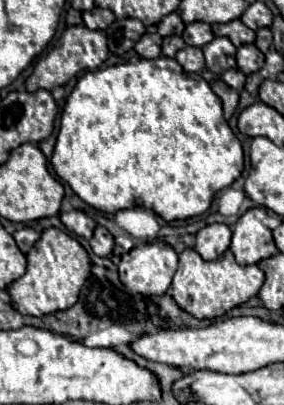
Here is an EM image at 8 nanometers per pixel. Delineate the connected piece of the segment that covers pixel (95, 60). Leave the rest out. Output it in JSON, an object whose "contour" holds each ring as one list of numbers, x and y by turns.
{"contour":[[85,25,69,27,61,35,61,39,53,45,53,49,45,57,41,57,37,61,31,77,27,79,27,91,39,91,39,89,51,91,53,87,65,85,77,73,97,69,107,59,107,55,109,55,109,49,107,49,107,35,105,35,105,31,91,31]]}

